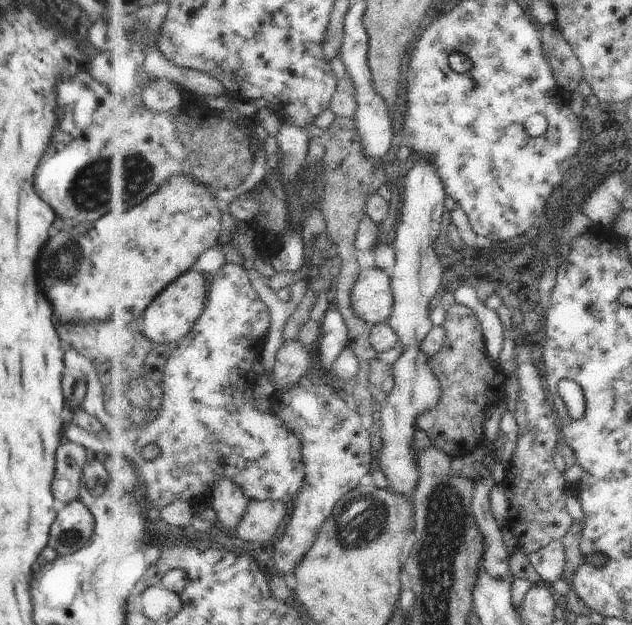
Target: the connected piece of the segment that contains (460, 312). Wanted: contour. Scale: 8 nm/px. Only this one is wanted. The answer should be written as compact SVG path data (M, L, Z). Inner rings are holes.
M455 304L448 311L447 341L439 353L432 357L430 365L443 385L441 403L419 417L419 428L426 430L432 437L436 447L459 458L470 455L477 450L484 439L484 431L480 427L483 418L491 407L507 397L507 373L489 357L487 343L481 317L477 309L467 305Z

